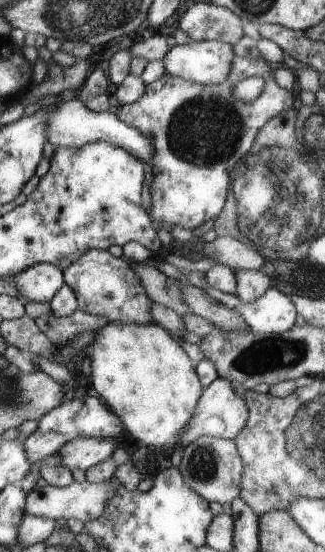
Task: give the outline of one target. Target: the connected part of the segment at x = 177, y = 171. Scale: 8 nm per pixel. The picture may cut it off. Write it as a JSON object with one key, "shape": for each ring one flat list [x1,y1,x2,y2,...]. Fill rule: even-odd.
{"shape":[[235,56,234,65,231,68,230,76,221,85,201,85,195,82,184,80,180,77,171,77,166,73,156,76,146,84,145,95,131,105,117,106,115,115,129,127,139,129,149,138,153,149,155,149,154,160,151,161,153,179,151,182,151,207,149,215,154,224,154,229,160,227,166,231,171,231,177,227,195,232,201,228,209,219,217,218,221,213,225,201,227,201,227,191,232,187,229,181,231,167,237,167,235,163,246,155,254,145,261,129,265,127,275,116,281,116,283,112,289,111,295,103,293,91,281,89,273,77,271,77,271,67,265,63,262,56,257,59,246,59,245,57],[246,77,261,77,265,81,263,93,251,101,243,103,233,95,233,87,243,81]]}

